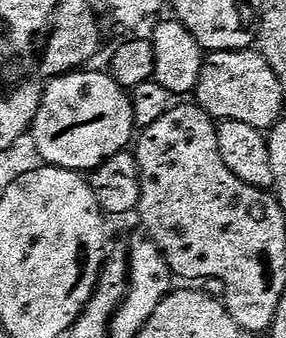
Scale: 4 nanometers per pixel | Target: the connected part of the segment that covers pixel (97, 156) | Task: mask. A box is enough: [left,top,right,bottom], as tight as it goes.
[32,70,136,173]

